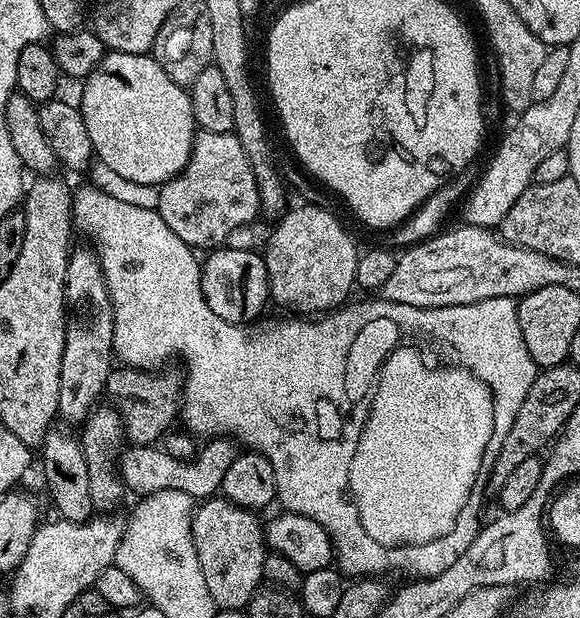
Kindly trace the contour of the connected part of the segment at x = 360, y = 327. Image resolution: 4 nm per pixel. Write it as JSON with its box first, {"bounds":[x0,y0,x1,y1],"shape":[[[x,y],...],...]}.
{"bounds":[72,161,537,578],"shape":[[[99,161],[92,165],[90,176],[98,188],[85,186],[74,191],[72,221],[78,231],[81,229],[93,238],[92,243],[100,253],[106,288],[114,308],[115,356],[123,359],[120,361],[124,365],[144,370],[162,369],[166,360],[180,356],[187,367],[187,380],[185,376],[181,384],[181,420],[188,424],[186,427],[199,438],[234,438],[244,449],[269,458],[275,471],[278,503],[283,503],[282,507],[288,512],[313,518],[313,522],[325,526],[334,559],[348,577],[383,578],[391,571],[407,576],[403,578],[426,578],[449,570],[479,533],[479,511],[483,508],[489,461],[501,446],[505,434],[509,434],[509,426],[513,426],[513,418],[517,418],[517,410],[521,410],[521,402],[525,402],[525,394],[529,394],[529,386],[533,386],[537,375],[529,346],[525,346],[525,338],[521,338],[518,303],[506,296],[465,306],[418,308],[376,298],[364,304],[348,303],[322,318],[291,318],[295,320],[283,320],[280,324],[250,332],[250,327],[225,322],[225,318],[217,318],[217,314],[209,310],[201,290],[202,265],[198,258],[196,260],[196,253],[168,228],[156,211],[160,196],[158,185],[132,182]]]}

